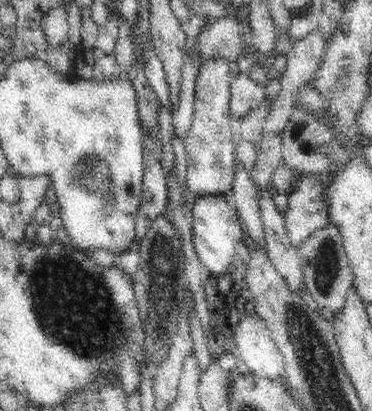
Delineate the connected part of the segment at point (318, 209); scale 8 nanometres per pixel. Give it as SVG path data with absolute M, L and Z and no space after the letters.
M331 175L300 176L295 190L287 195L287 210L283 217L288 236L297 246L330 223L325 196L331 184Z

